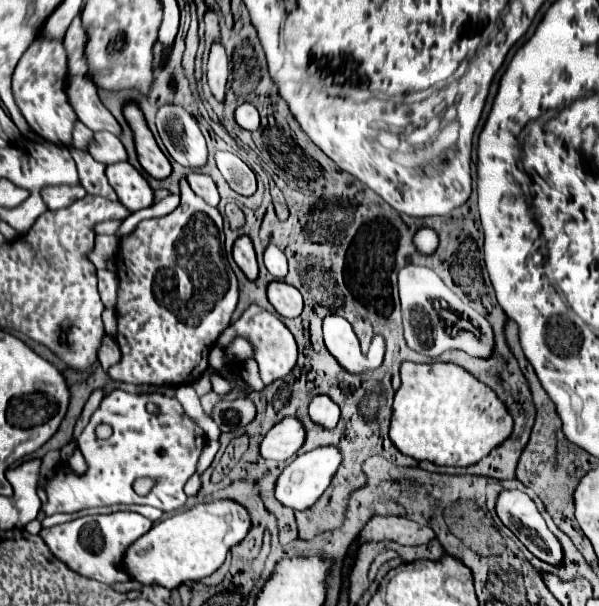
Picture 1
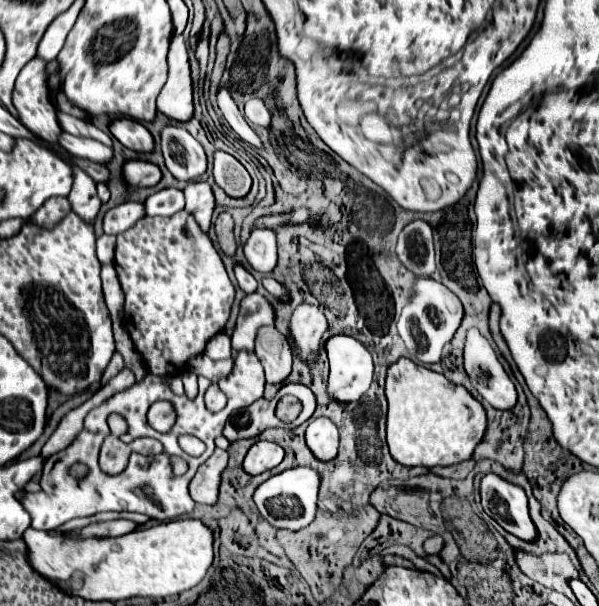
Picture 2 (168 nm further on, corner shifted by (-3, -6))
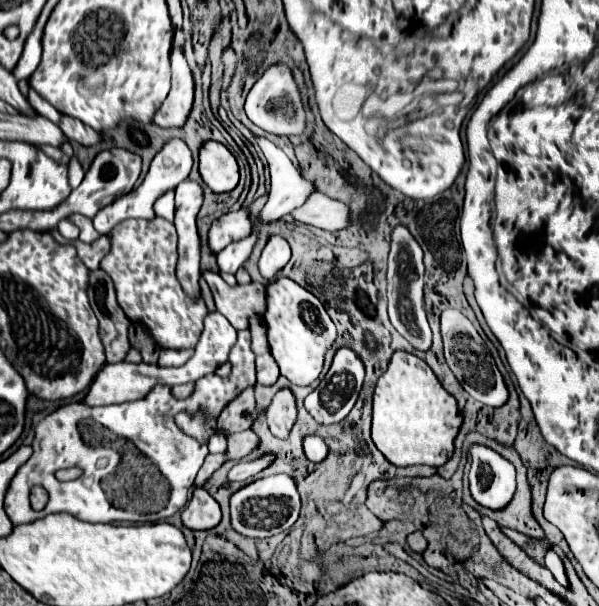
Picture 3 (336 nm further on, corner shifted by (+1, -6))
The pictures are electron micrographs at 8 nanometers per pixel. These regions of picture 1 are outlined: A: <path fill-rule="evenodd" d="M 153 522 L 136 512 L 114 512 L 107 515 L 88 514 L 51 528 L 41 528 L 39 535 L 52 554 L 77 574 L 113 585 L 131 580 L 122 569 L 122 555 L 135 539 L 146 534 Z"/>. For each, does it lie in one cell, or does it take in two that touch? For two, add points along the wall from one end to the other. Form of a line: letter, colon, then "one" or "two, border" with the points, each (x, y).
A: one

